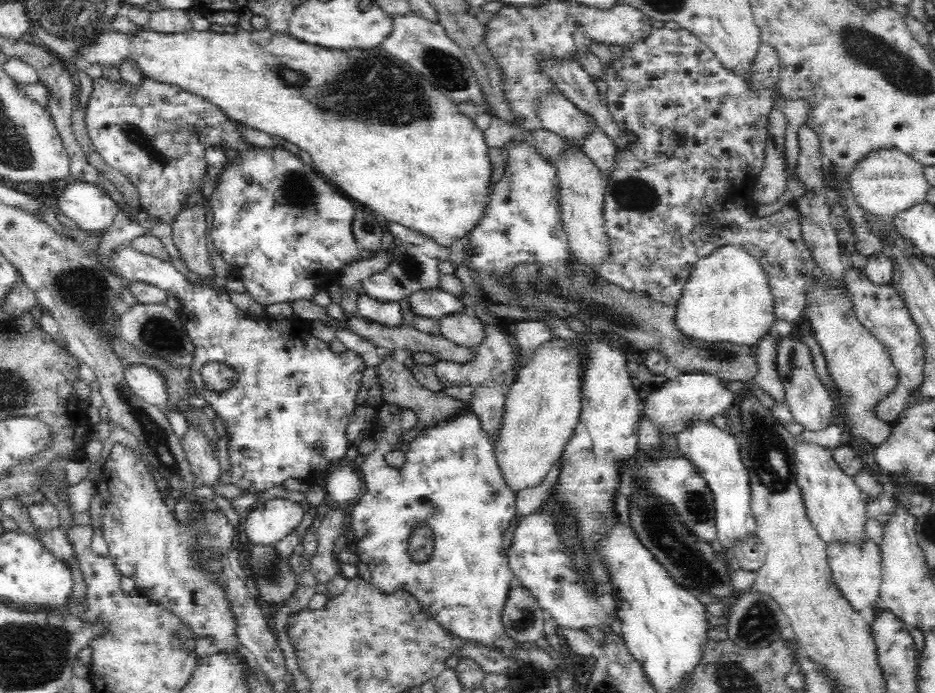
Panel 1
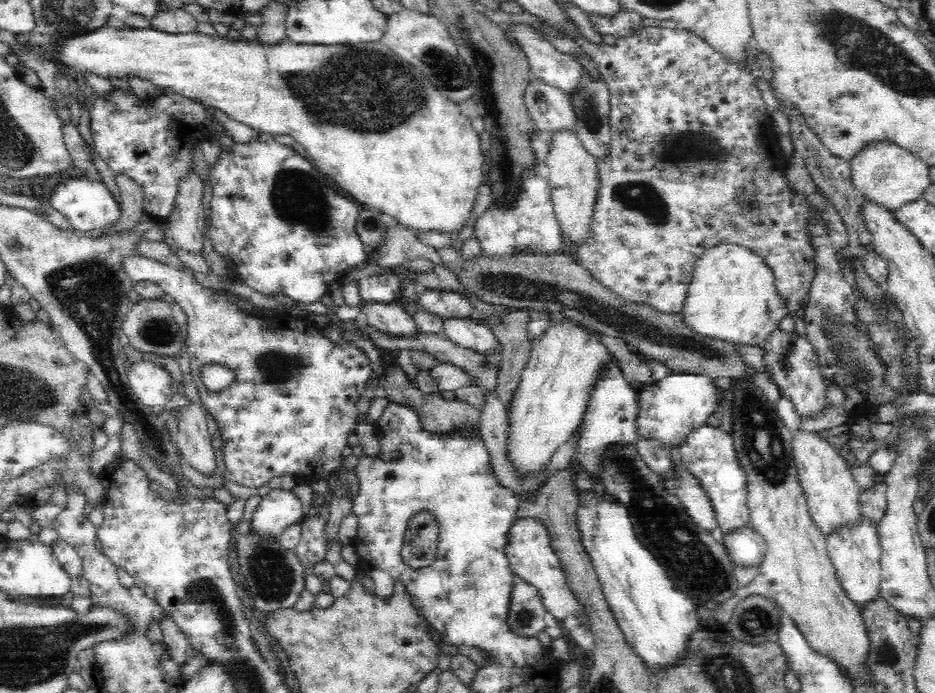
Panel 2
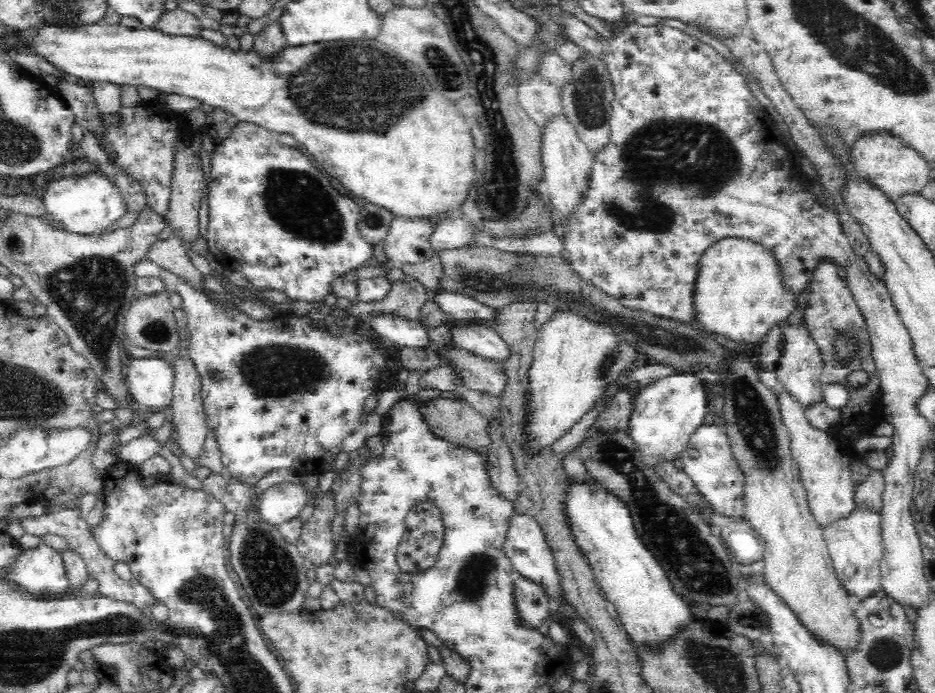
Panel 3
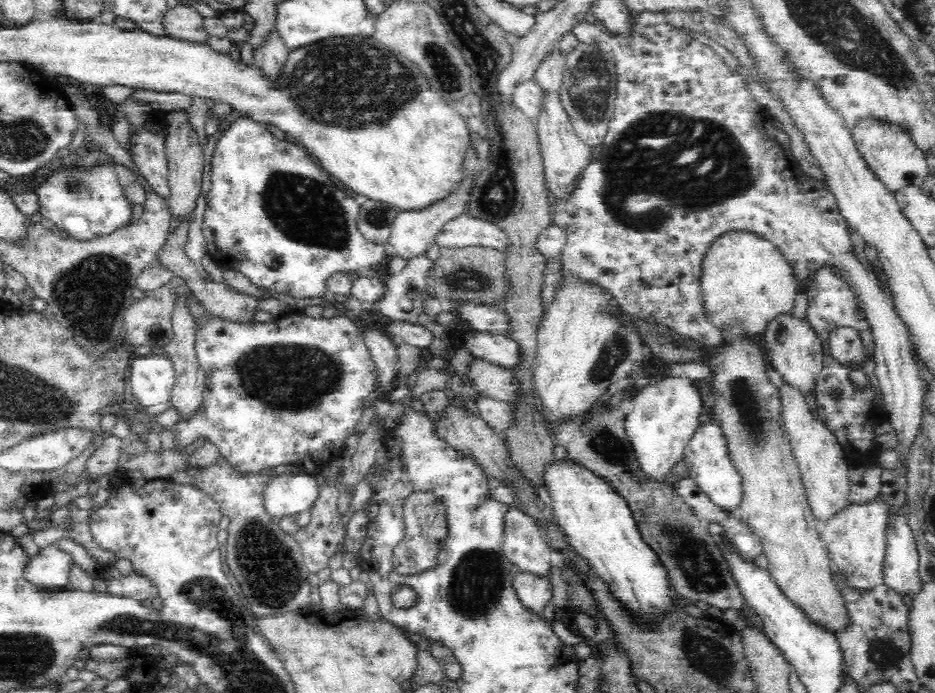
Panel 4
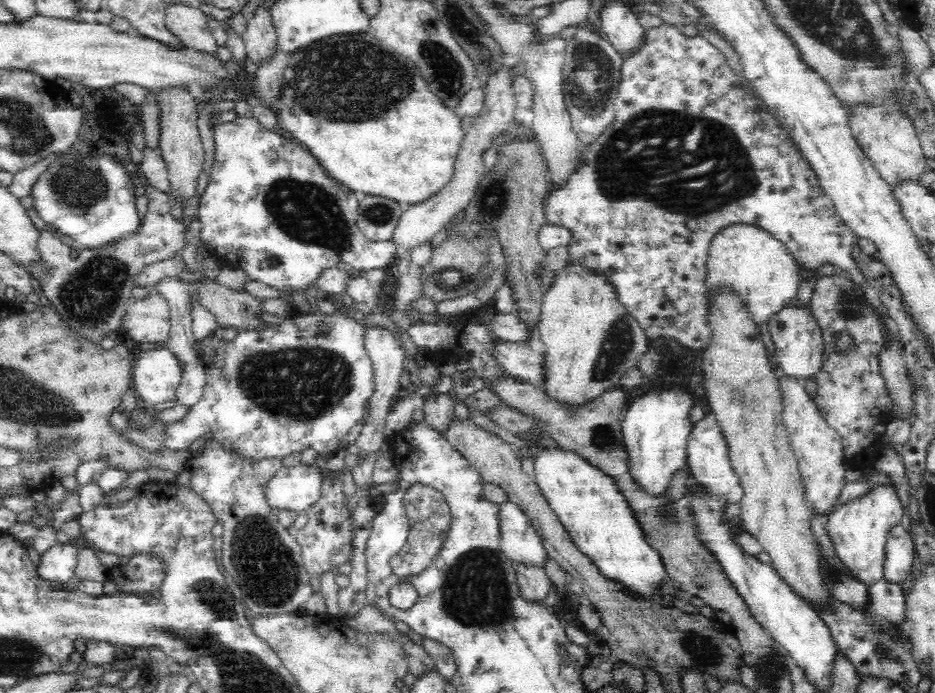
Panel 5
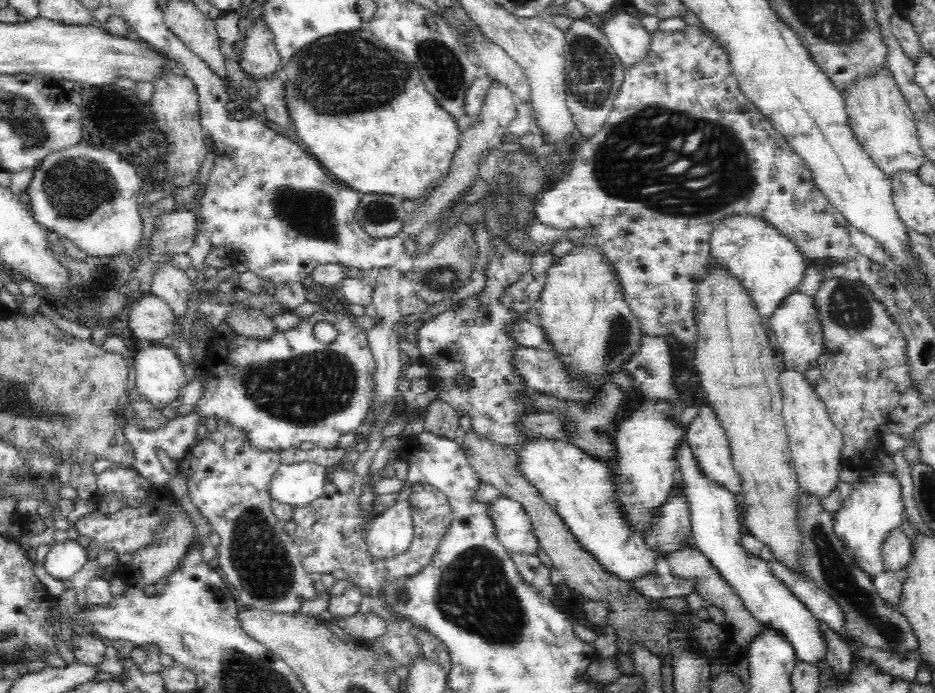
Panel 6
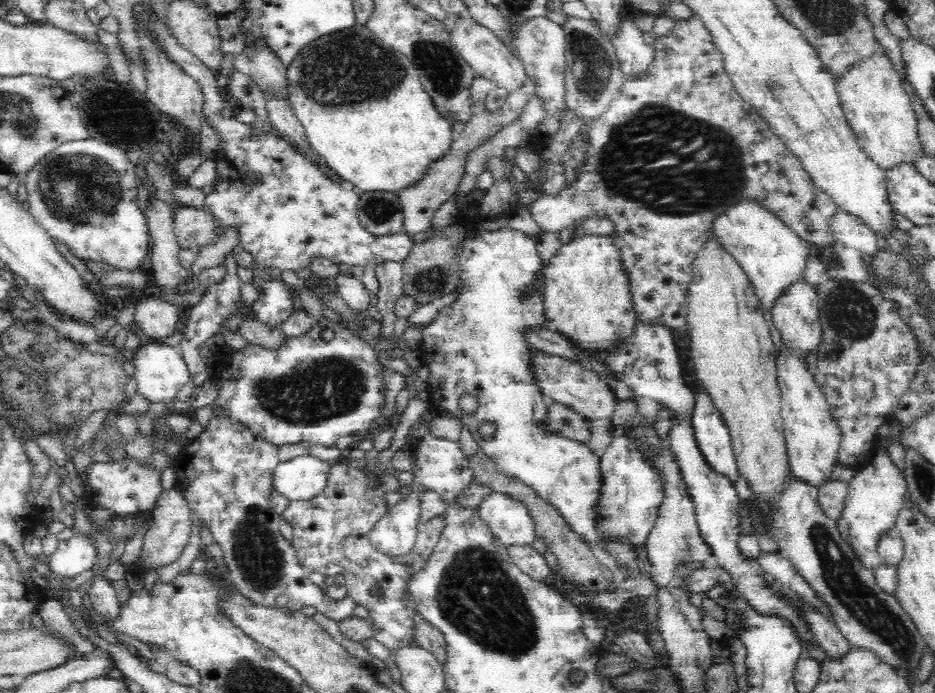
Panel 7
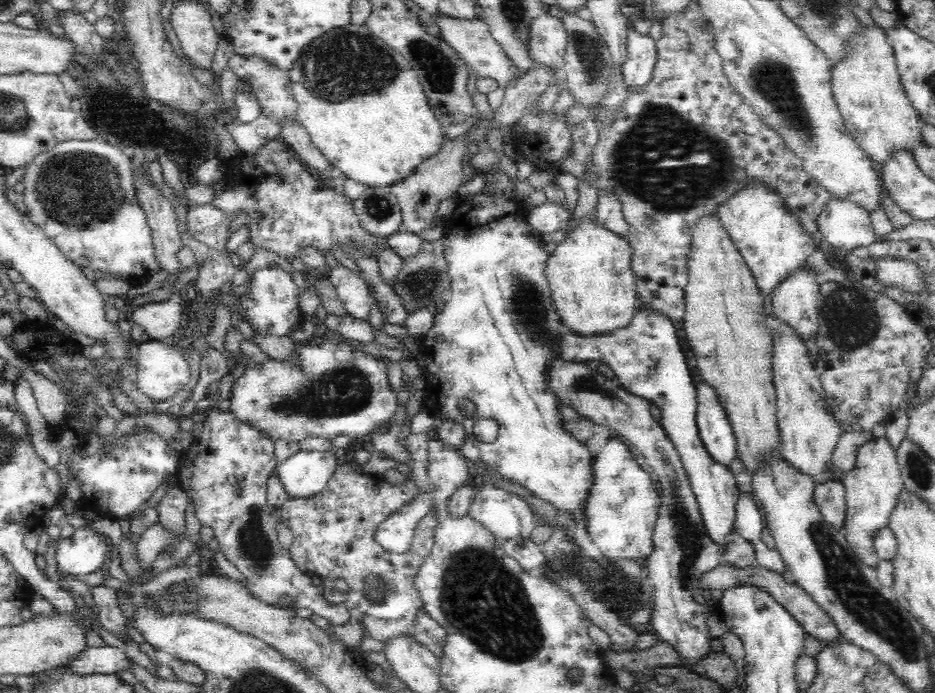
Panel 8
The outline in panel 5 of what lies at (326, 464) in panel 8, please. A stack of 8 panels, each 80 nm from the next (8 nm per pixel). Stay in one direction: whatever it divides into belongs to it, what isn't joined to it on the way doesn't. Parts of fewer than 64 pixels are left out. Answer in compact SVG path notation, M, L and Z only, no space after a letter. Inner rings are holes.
M306 464L281 467L267 482L265 493L268 503L275 511L307 511L321 497L325 473L318 466Z

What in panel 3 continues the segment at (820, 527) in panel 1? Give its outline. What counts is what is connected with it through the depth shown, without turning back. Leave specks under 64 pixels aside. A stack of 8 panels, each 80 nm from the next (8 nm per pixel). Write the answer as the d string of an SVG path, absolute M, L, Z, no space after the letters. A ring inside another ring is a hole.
M788 390L780 392L779 404L783 424L790 436L791 456L798 466L799 477L806 489L811 513L823 529L830 524L829 522L842 518L856 507L853 501L855 483L850 477L848 457L828 431L812 426L807 420L805 406Z

